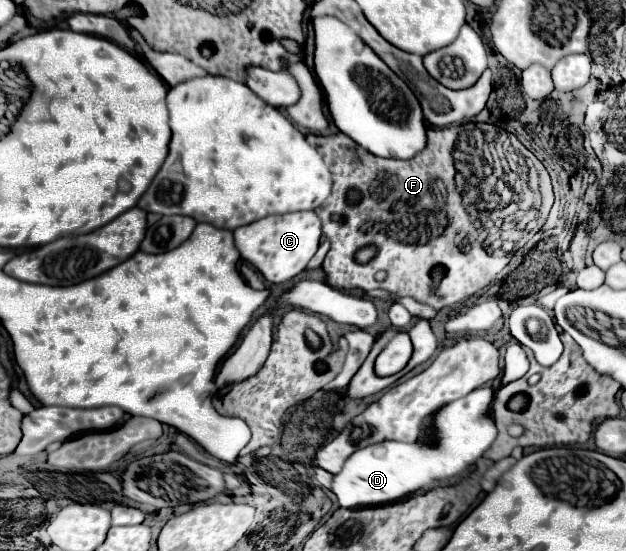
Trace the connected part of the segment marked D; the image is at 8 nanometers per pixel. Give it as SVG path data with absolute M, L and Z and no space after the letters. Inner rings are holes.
M484 385L436 411L432 417L432 431L436 441L432 445L422 441L382 441L352 453L352 457L348 457L348 461L344 463L342 471L334 475L330 487L332 493L338 497L340 507L360 509L396 503L416 491L444 485L450 479L462 475L484 455L484 451L496 439L496 425L488 417L490 403L492 387Z

